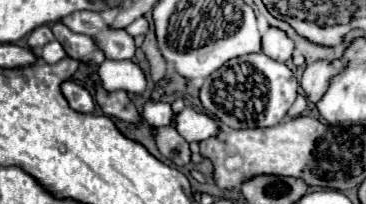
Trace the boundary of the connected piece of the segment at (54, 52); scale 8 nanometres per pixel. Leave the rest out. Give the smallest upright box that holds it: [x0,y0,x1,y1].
[41,42,65,64]

